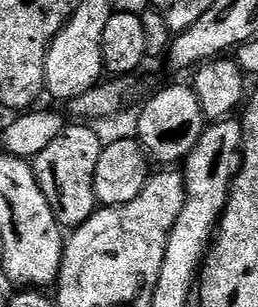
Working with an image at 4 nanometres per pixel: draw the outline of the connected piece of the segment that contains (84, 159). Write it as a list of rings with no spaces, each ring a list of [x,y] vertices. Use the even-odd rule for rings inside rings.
[[[69,124],[48,148],[43,148],[39,156],[32,159],[33,175],[51,204],[51,212],[62,228],[76,228],[97,213],[99,203],[95,196],[95,167],[99,165],[99,156],[103,141],[89,124]]]

